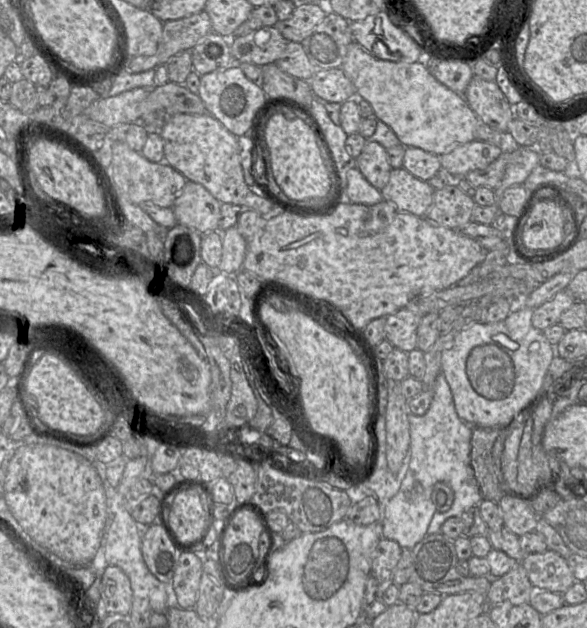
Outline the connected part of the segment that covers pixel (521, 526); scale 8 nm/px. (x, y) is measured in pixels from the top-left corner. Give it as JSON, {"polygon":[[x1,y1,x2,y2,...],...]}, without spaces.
{"polygon":[[507,494,497,504,501,509,504,527,509,531,518,537,535,531,537,514,529,501]]}

